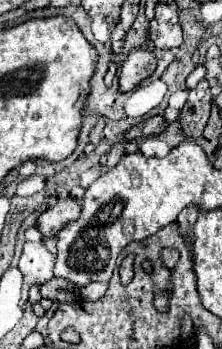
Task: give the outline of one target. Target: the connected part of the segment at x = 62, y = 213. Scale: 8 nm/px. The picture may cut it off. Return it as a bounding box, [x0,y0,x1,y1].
[38,197,82,237]

